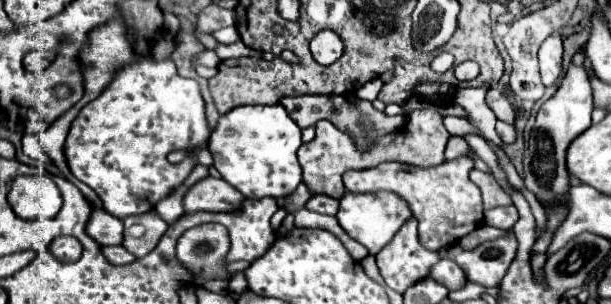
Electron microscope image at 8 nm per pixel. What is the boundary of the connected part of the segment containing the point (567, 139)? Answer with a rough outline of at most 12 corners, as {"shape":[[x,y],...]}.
{"shape":[[569,64],[529,136],[525,186],[547,210],[545,254],[567,214],[565,150],[591,126],[585,64]]}

